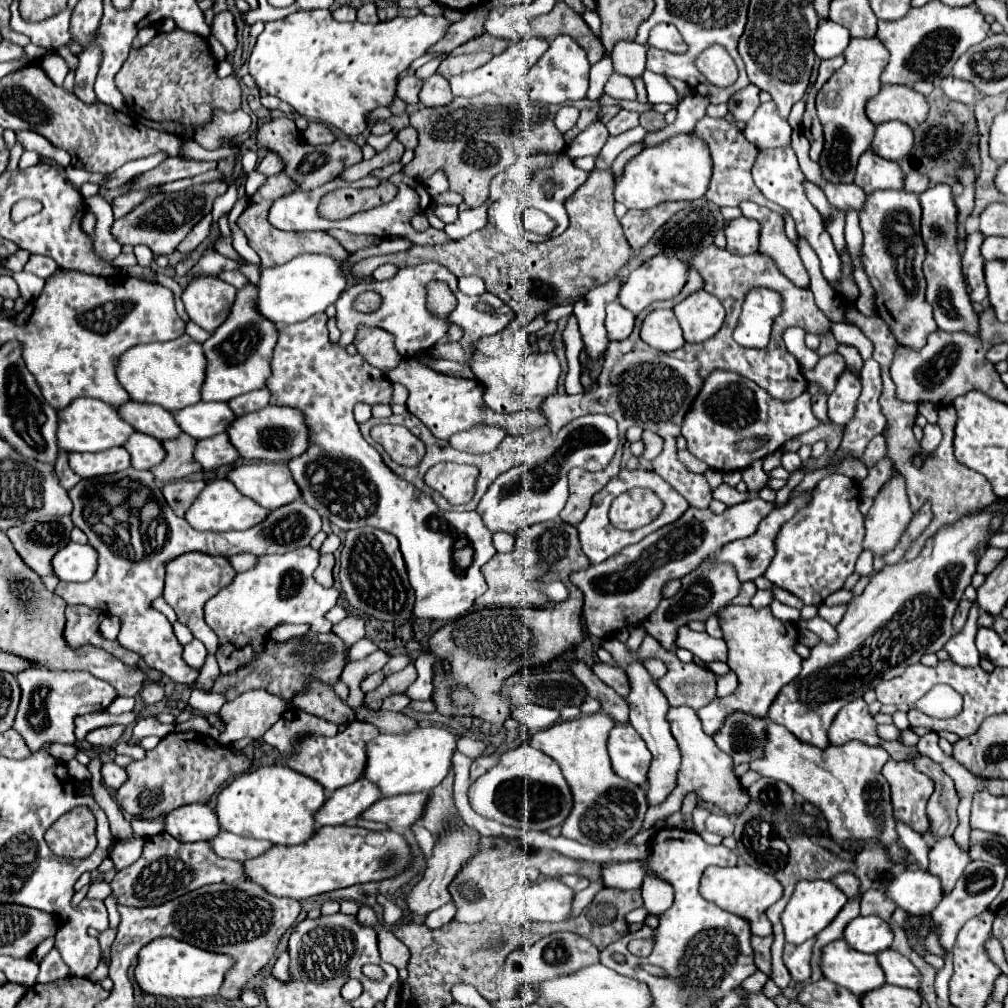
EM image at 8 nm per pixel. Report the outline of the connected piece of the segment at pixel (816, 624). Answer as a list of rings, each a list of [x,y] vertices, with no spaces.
[[[820,616],[812,618],[810,622],[806,622],[806,628],[808,628],[810,632],[818,634],[820,642],[824,642],[824,644],[832,644],[832,642],[836,642],[836,638],[838,638],[836,628],[834,628],[834,626],[830,626],[826,620],[822,620]]]

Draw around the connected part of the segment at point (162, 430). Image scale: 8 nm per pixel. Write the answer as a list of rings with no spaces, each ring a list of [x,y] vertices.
[[[128,400],[116,410],[136,432],[154,436],[158,440],[176,438],[180,434],[172,414],[156,404],[140,404],[140,402]]]

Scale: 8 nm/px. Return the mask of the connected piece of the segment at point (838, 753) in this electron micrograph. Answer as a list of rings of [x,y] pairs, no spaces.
[[[770,722],[764,758],[750,762],[750,768],[758,770],[762,776],[786,782],[798,796],[814,804],[824,814],[828,832],[836,838],[836,842],[844,844],[846,840],[878,838],[888,844],[898,840],[888,782],[880,774],[888,758],[890,754],[882,746],[868,746],[856,740],[842,746],[828,744],[824,750],[820,750],[794,738],[788,730],[784,730],[784,726]]]

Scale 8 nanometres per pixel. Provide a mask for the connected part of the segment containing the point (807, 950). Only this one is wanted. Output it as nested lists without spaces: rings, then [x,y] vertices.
[[[810,938],[808,942],[796,946],[796,944],[786,944],[784,946],[784,964],[792,974],[792,980],[796,982],[806,982],[810,978],[810,958],[812,958],[812,948],[814,948],[816,938]]]

